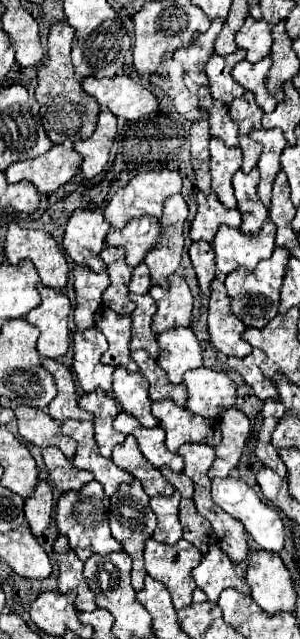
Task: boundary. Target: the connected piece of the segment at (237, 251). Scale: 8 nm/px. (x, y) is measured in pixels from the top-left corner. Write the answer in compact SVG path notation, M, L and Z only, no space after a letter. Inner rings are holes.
M269 221L261 227L259 233L241 233L235 227L221 225L213 239L213 251L217 255L219 273L229 273L235 267L243 265L253 269L259 261L271 257L275 247L275 225Z

